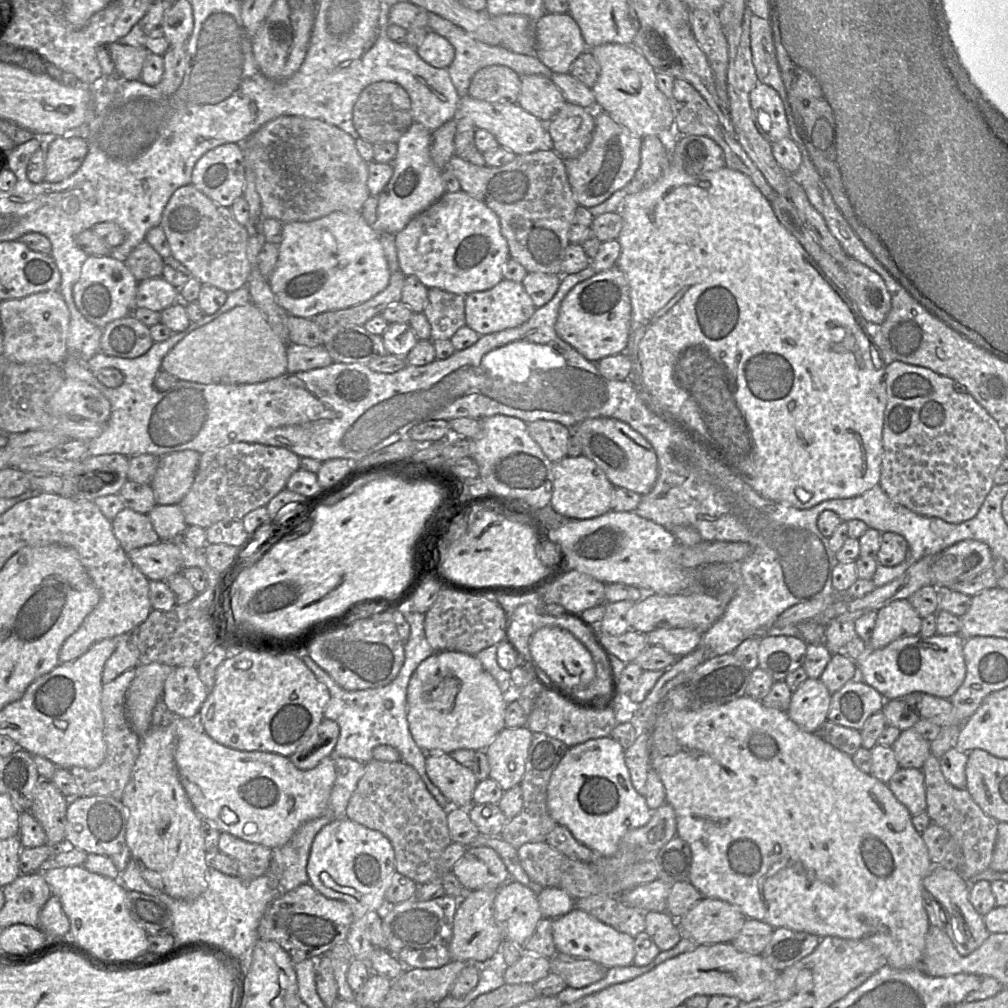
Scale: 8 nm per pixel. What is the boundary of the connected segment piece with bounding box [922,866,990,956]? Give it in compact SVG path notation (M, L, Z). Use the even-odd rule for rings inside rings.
M933 866L923 878L922 886L925 894L932 896L944 912L944 930L953 942L956 950L962 956L967 956L976 950L990 935L983 917L977 913L969 901L969 884L955 870Z

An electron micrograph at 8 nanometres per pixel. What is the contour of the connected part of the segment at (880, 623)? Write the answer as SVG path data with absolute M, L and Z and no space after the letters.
M908 599L896 600L877 611L870 649L881 649L891 642L920 634L922 618Z

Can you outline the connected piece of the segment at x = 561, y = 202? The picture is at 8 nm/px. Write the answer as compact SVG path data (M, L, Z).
M550 148L545 150L538 150L538 151L527 153L527 154L516 155L513 161L499 167L490 167L486 165L477 166L459 157L458 155L453 155L451 159L449 160L447 167L445 169L449 169L452 171L452 173L455 175L455 177L459 181L462 191L465 191L473 198L484 203L487 207L489 207L492 211L494 211L495 214L498 216L501 233L508 243L510 258L520 263L527 270L528 273L540 272L540 273L547 273L547 274L560 274L561 263L564 258L564 253L565 253L566 247L570 244L569 242L570 225L574 218L575 211L577 207L579 206L579 204L577 203L575 199L575 196L573 195L571 186L569 184L568 175L567 175L564 162L565 160L558 153L556 153L552 148Z

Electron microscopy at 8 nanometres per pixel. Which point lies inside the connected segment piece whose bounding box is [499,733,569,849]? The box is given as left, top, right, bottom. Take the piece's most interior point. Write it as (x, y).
(533, 823)

